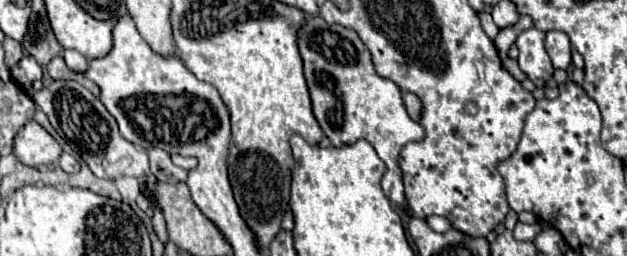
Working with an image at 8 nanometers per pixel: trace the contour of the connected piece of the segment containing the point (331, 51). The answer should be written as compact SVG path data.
M305 17L297 31L297 47L303 59L303 73L307 79L313 113L319 121L323 133L335 147L343 147L365 139L373 145L377 155L387 165L387 173L381 179L385 195L405 207L405 191L401 181L401 169L397 165L399 151L409 141L419 141L423 129L413 121L401 101L401 89L393 81L383 79L375 73L369 51L357 33L343 25L329 25L323 17Z

